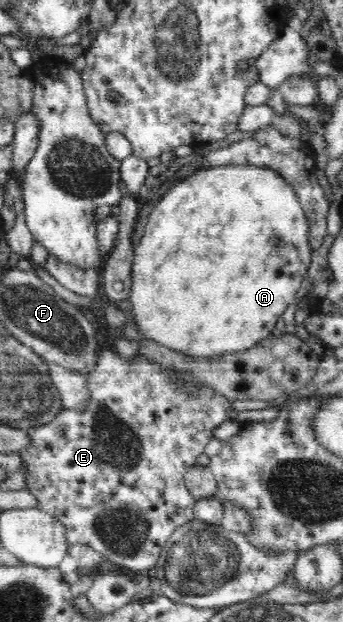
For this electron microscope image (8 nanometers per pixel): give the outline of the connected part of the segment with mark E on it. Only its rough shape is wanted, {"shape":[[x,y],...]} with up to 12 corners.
{"shape":[[101,350],[86,407],[26,431],[38,509],[140,576],[194,519],[234,419]]}

